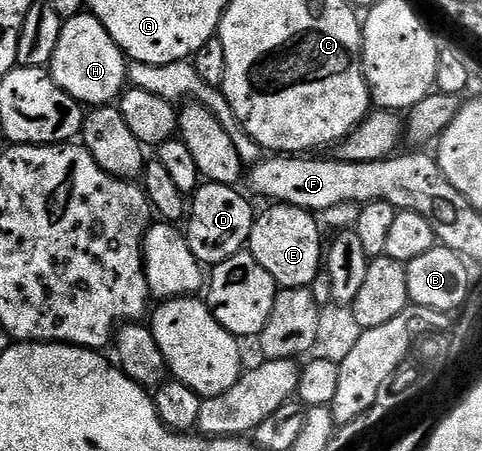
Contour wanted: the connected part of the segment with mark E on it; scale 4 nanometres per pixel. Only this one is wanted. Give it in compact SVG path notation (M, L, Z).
M272 204L255 215L248 236L247 253L275 280L277 287L302 290L311 287L312 281L322 270L320 226L313 215L296 206Z

